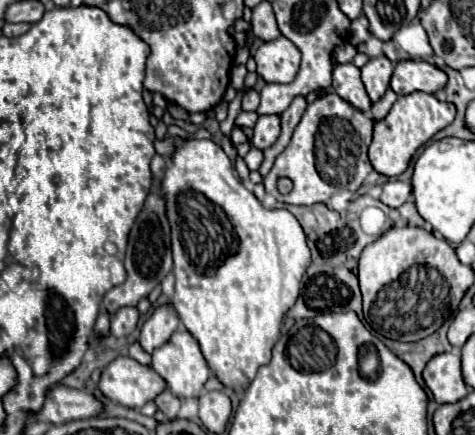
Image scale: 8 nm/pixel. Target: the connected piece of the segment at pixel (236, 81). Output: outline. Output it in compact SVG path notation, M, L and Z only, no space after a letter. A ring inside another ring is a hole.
M245 65L235 66L231 70L230 85L236 90L240 90L244 87L245 76L248 73Z

